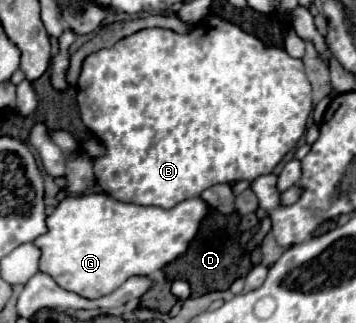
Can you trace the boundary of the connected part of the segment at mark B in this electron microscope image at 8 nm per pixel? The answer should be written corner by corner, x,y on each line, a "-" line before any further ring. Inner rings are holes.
207,16
205,20
201,20
191,34
177,34
167,28
139,30
119,40
111,48
103,48
89,54
83,60
83,70
77,82
77,104
81,110
81,120
107,146
107,154
95,160
95,178
99,186
109,196
121,202
131,202
131,204
141,204
141,206
161,206
161,208
173,208
181,200
195,198
205,188
211,188
215,184
233,184
237,180
251,182
253,178
261,174
273,172
275,166
283,160
283,156
289,150
293,150
299,138
303,136
309,112
313,110
313,106
309,106
309,100
311,100
311,84
307,80
303,62
299,58
291,58
285,50
277,46
265,46
259,38
243,32
239,26
229,24
217,16

